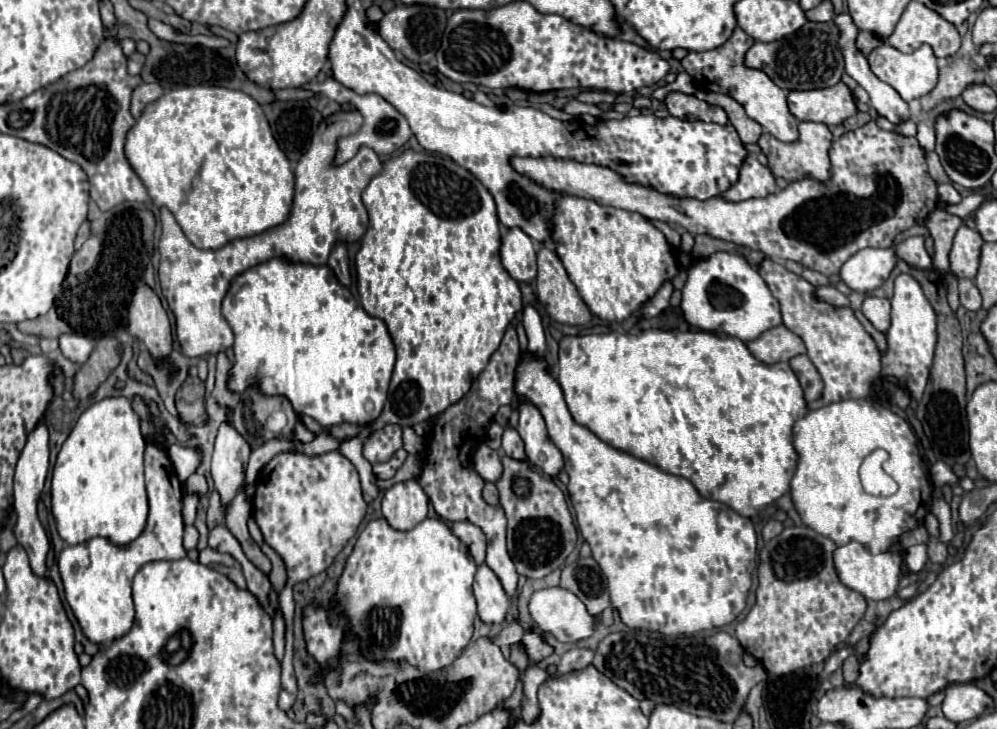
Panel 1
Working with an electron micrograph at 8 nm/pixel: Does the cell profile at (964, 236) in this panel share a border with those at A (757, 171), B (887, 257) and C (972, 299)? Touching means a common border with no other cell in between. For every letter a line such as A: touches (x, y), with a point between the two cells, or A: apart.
A: apart
B: apart
C: touches (966, 278)

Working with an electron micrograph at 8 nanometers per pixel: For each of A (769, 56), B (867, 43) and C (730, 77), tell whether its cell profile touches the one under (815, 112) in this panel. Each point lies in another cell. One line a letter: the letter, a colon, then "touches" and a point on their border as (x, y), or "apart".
A: touches (813, 88)
B: apart
C: touches (790, 110)

